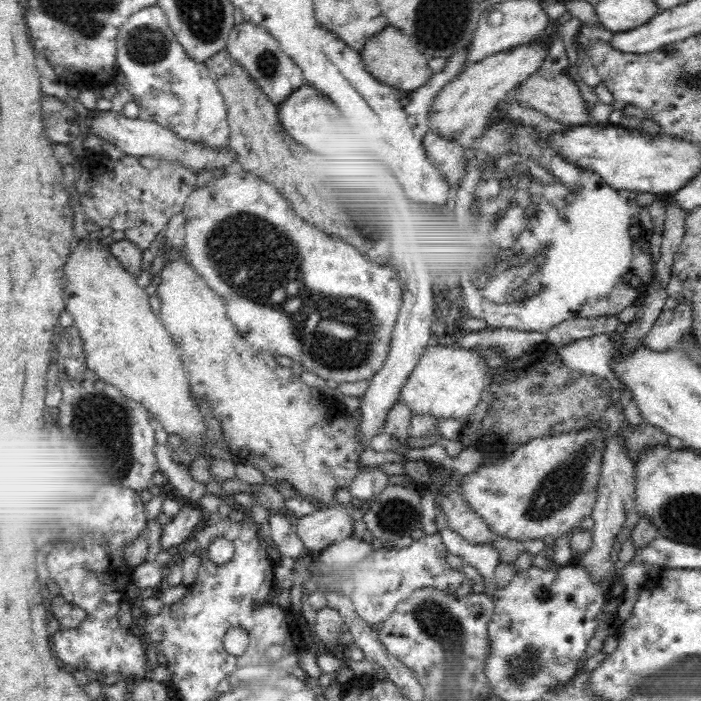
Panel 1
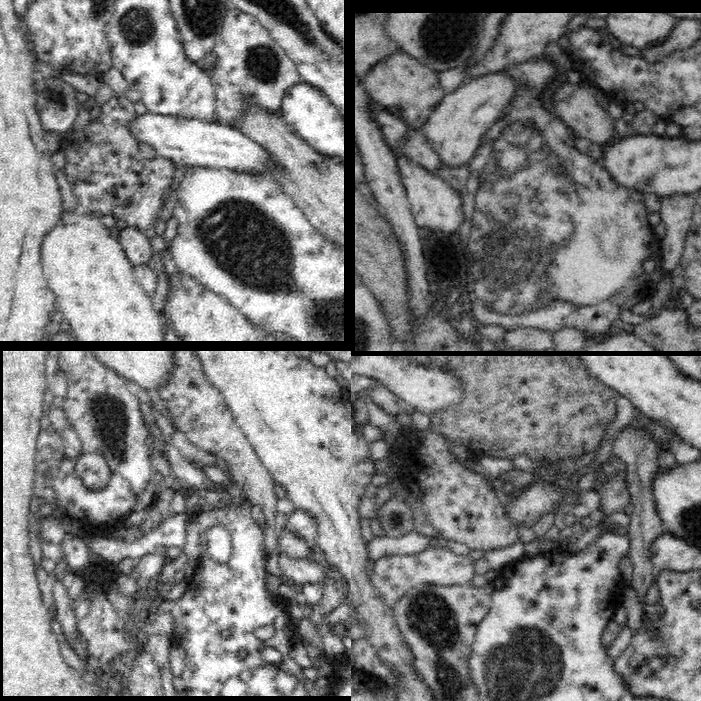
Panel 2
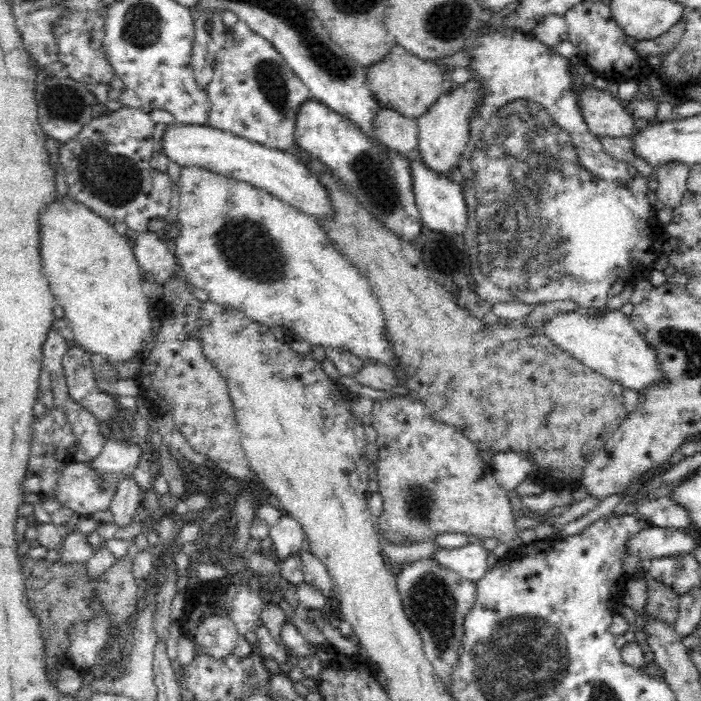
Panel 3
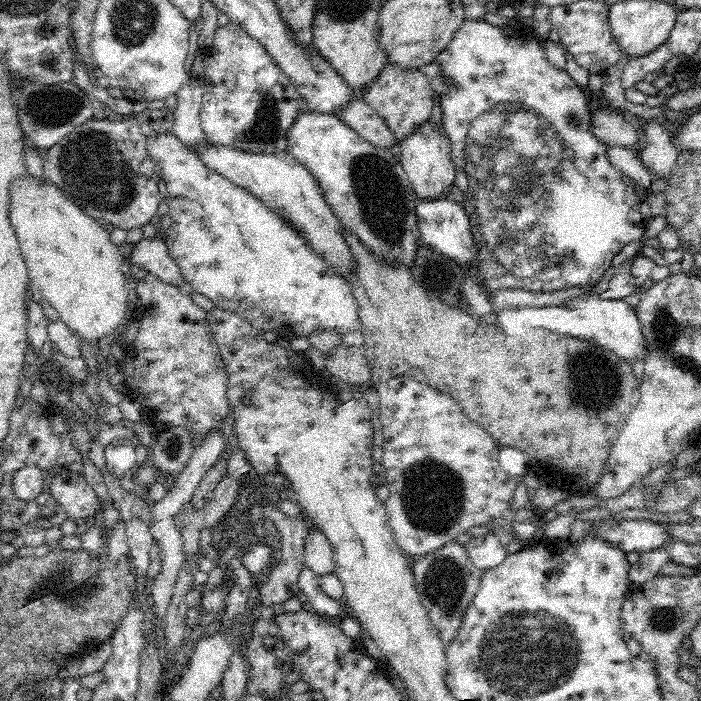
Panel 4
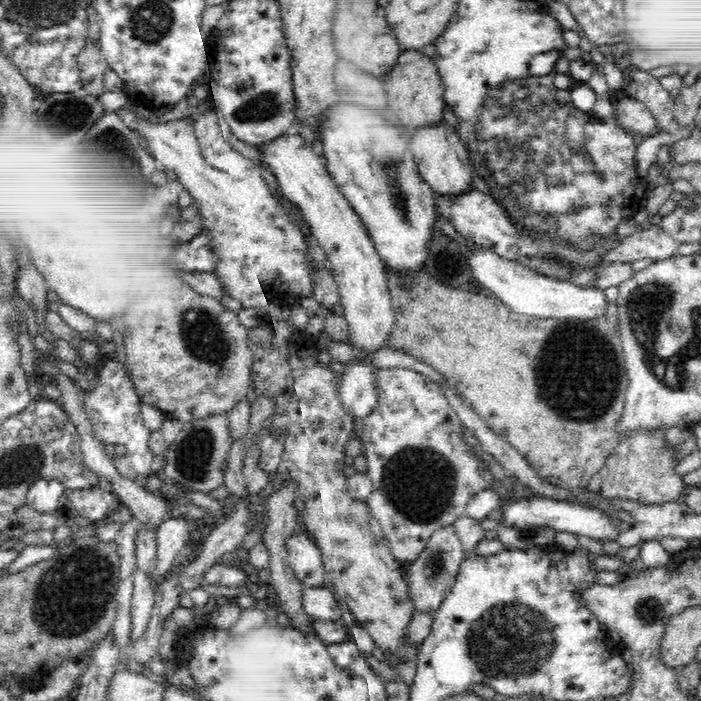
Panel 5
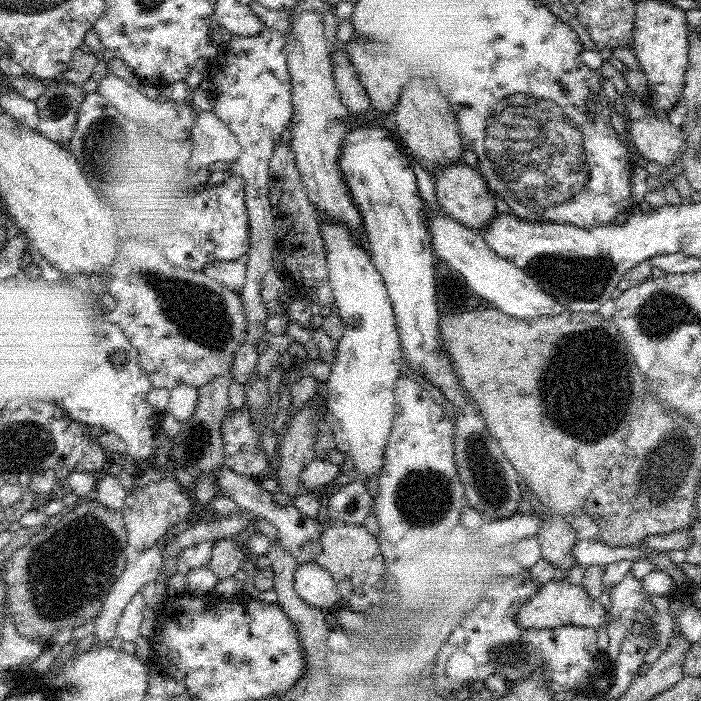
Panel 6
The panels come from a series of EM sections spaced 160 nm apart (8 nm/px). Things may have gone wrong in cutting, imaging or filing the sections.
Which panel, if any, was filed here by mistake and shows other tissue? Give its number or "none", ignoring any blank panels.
none

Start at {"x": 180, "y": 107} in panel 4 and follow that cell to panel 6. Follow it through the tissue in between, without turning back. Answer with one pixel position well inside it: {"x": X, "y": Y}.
{"x": 212, "y": 141}

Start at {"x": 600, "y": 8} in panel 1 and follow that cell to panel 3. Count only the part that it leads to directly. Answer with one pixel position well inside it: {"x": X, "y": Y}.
{"x": 640, "y": 15}

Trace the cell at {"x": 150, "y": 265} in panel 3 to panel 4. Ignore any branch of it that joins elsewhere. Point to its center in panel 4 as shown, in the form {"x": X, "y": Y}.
{"x": 151, "y": 254}

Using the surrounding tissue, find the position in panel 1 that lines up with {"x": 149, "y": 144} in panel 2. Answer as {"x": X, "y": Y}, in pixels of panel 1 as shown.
{"x": 156, "y": 154}

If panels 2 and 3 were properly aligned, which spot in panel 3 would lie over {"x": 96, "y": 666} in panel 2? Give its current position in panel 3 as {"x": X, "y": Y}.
{"x": 94, "y": 672}

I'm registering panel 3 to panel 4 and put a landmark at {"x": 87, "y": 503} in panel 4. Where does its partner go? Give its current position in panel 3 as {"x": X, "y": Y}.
{"x": 99, "y": 497}

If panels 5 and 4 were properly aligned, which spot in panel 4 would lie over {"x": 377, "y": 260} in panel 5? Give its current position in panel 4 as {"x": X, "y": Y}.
{"x": 368, "y": 281}

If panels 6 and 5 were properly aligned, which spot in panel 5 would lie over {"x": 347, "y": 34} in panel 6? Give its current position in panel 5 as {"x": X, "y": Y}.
{"x": 344, "y": 19}

